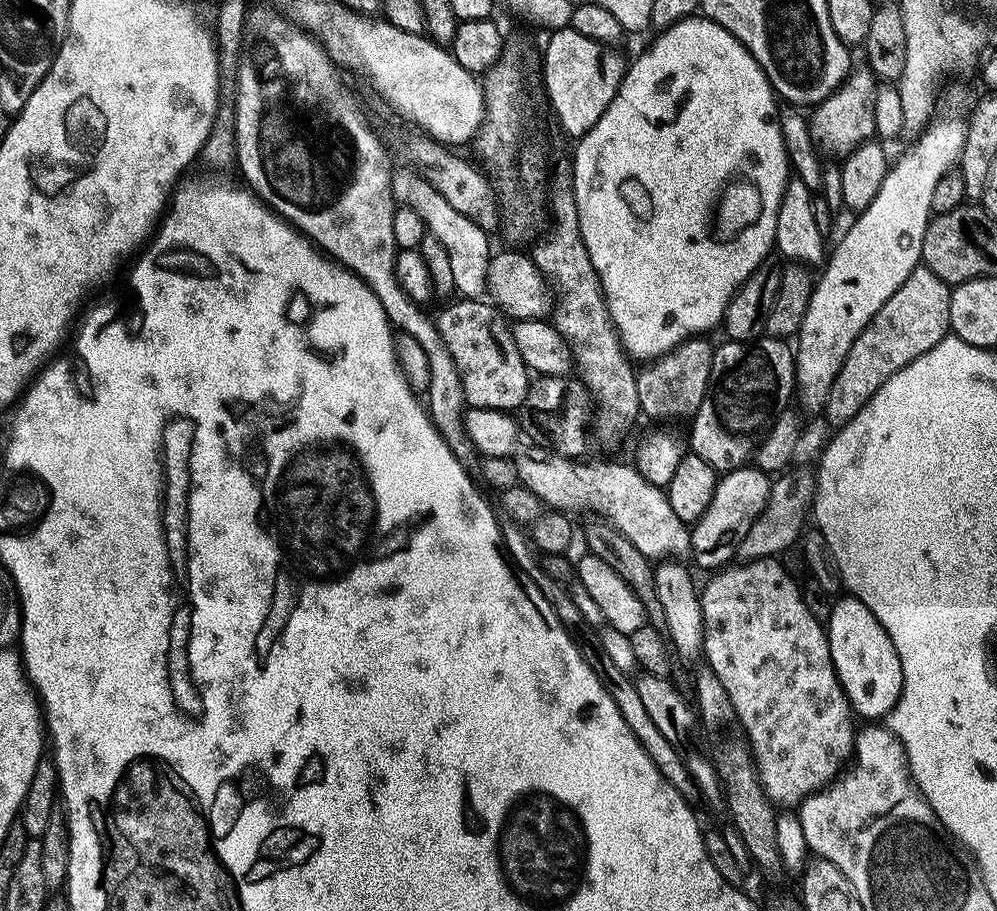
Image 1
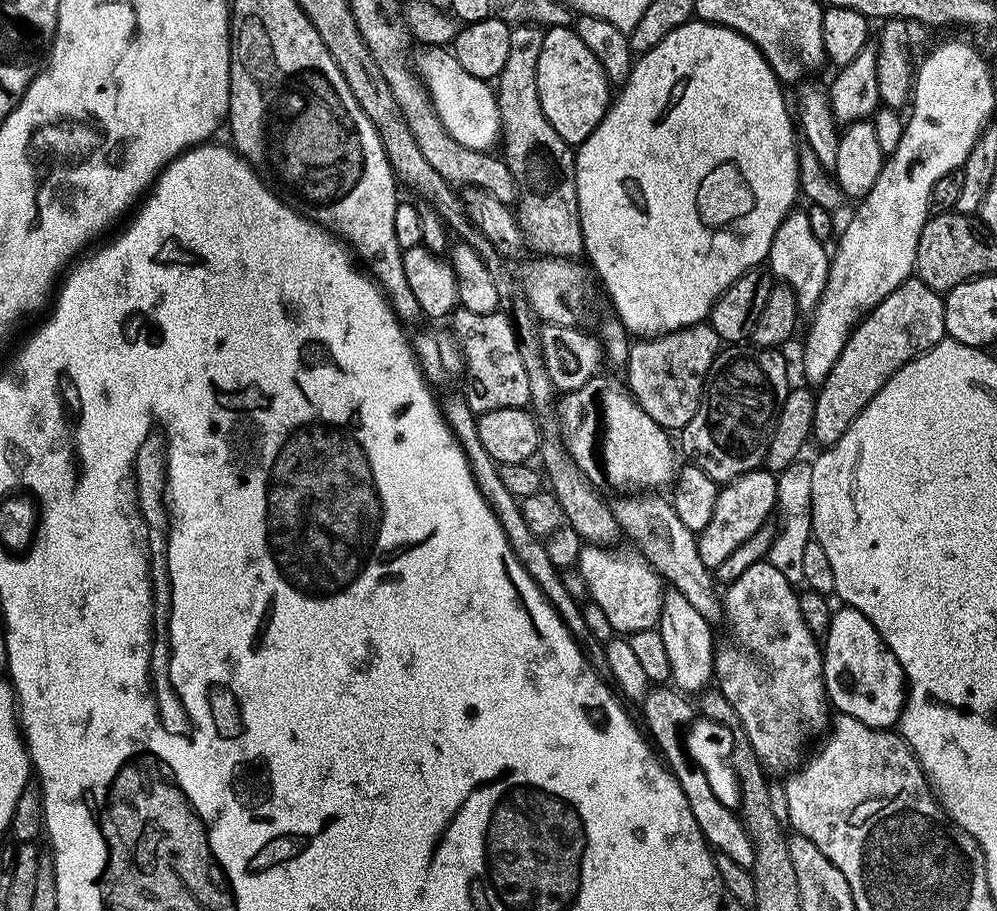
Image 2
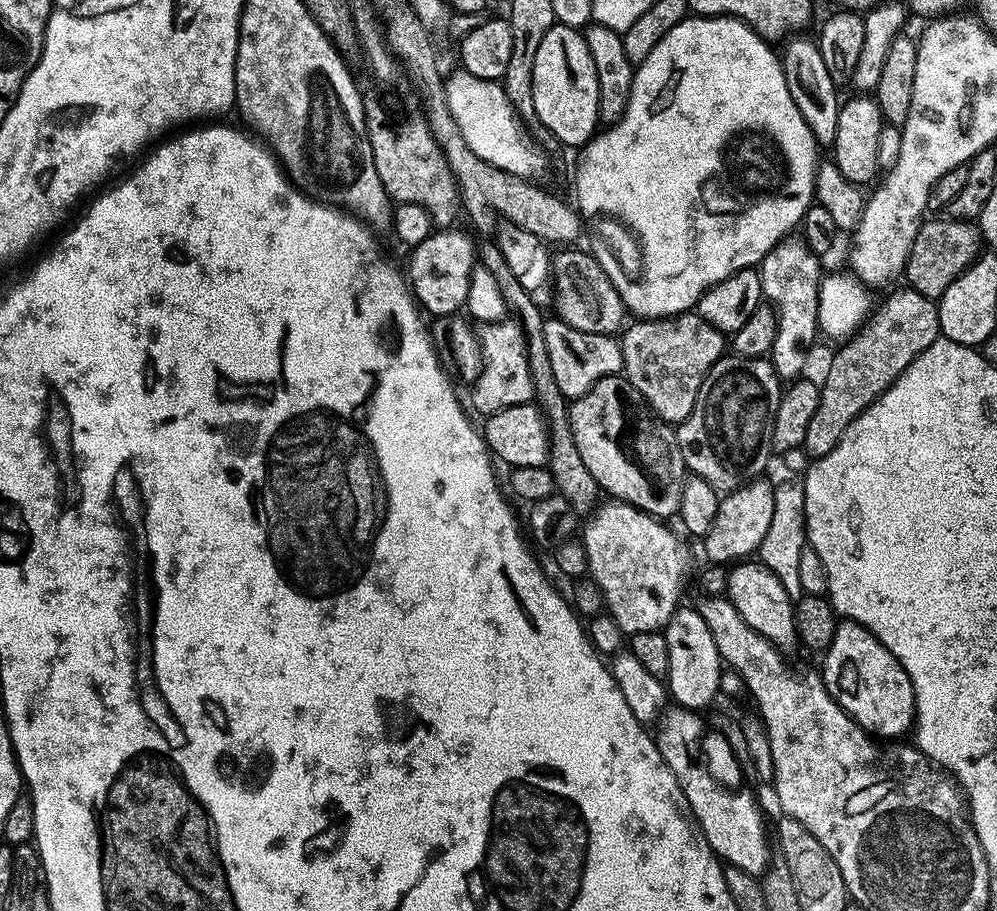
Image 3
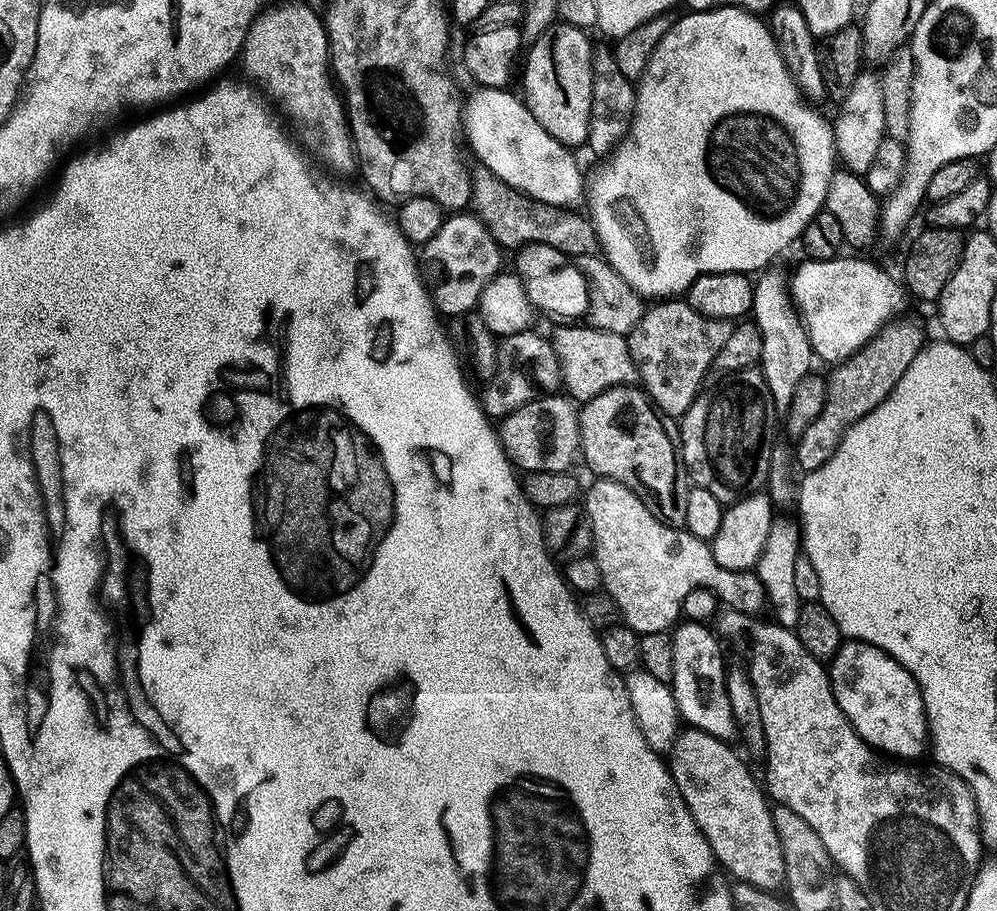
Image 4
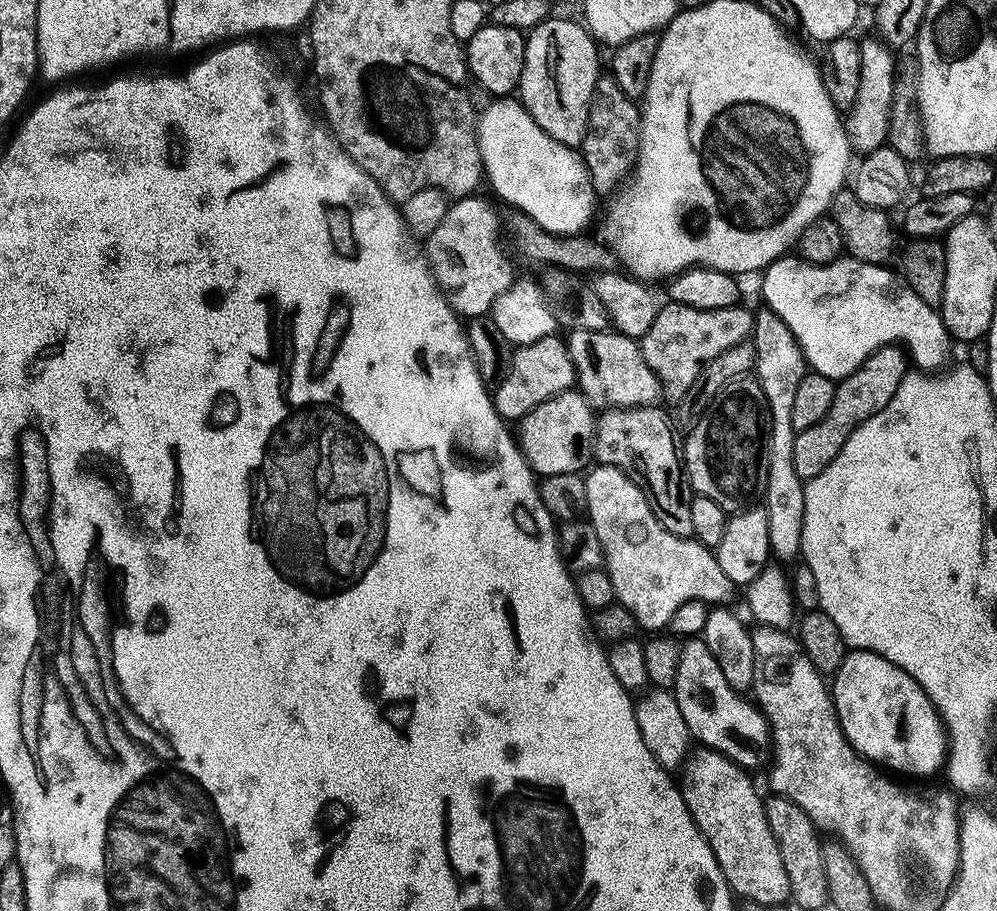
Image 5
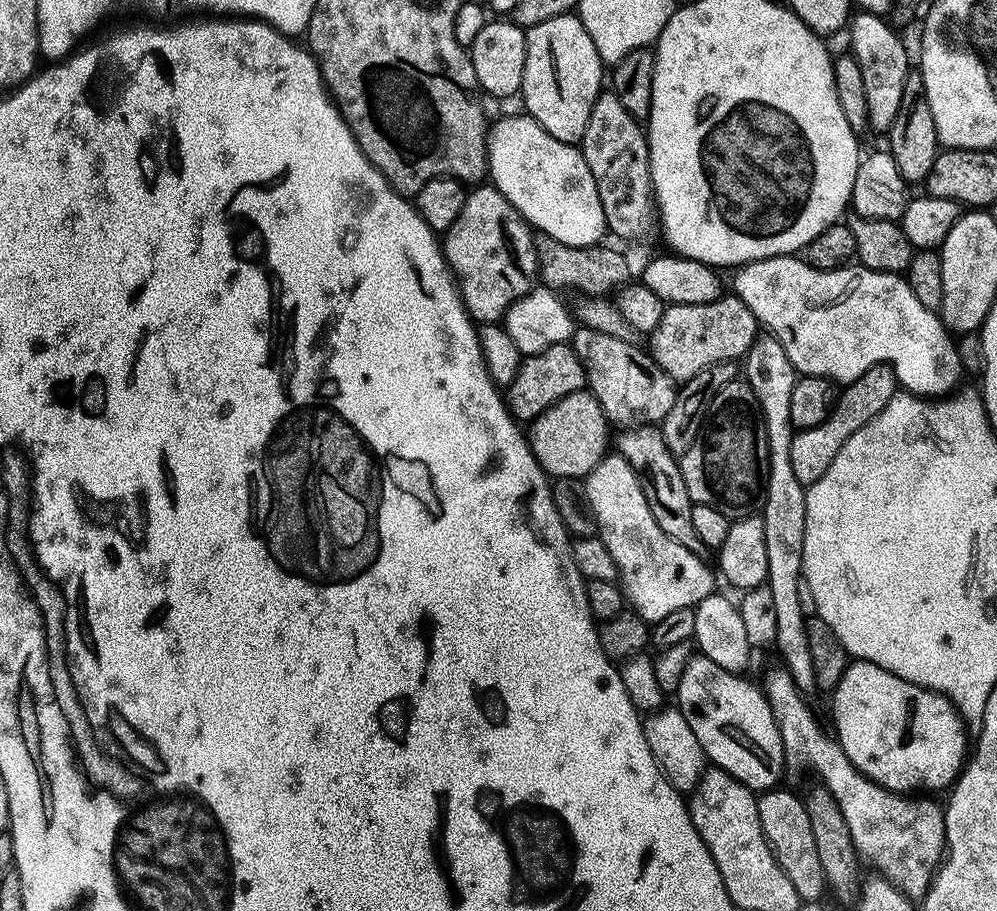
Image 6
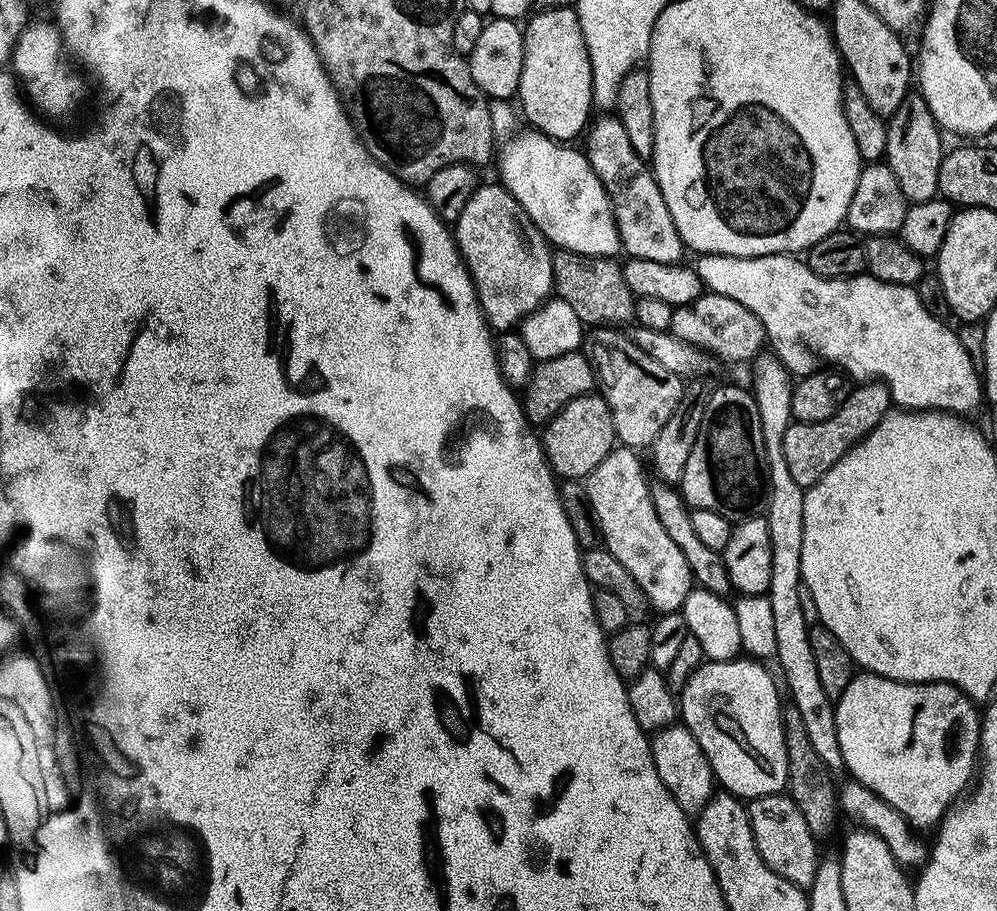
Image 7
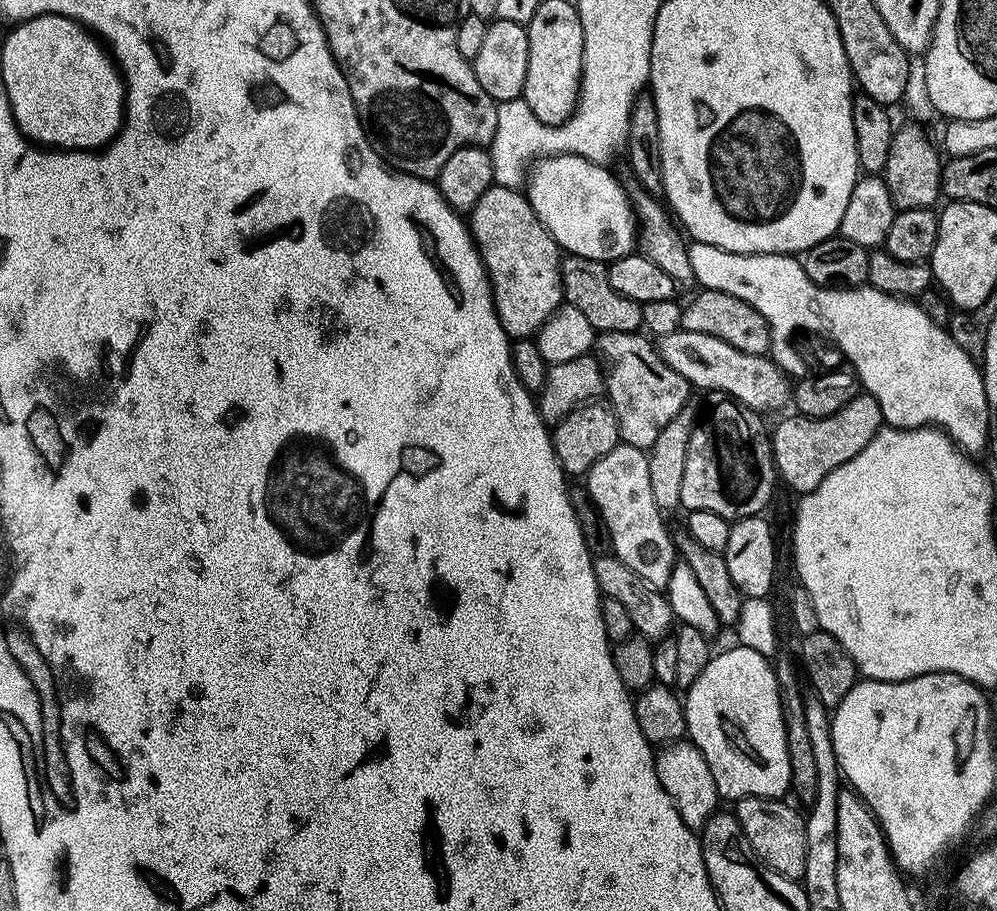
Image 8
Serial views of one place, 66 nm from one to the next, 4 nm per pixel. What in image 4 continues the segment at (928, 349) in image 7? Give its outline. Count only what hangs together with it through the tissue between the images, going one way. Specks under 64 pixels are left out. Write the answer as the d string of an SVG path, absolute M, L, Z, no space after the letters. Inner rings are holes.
M841 254L834 260L809 260L796 268L796 273L790 276L790 295L792 303L795 304L804 328L808 331L808 337L812 343L813 353L820 356L828 363L828 366L841 364L849 360L861 346L867 342L878 329L883 328L890 320L897 319L904 308L905 289L901 281L896 280L888 272L883 272L876 264L868 260L859 260L859 255Z

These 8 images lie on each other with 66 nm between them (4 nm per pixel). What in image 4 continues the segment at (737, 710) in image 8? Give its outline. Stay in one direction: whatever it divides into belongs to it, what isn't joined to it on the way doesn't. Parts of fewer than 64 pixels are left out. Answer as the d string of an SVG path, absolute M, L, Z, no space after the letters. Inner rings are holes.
M684 622L671 633L676 665L670 687L685 725L716 736L721 742L728 742L731 736L737 735L737 727L724 689L726 661L722 658L721 641L711 627L706 627L703 623Z

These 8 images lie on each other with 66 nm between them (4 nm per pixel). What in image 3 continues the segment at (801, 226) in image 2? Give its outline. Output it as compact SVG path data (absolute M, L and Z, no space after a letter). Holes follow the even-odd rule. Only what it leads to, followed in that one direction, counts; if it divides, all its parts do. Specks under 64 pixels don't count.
M785 238L775 244L758 265L764 300L776 312L776 337L770 359L784 382L791 382L803 373L800 371L808 360L808 351L818 337L818 298L822 279L820 264L821 257L808 248L803 238Z

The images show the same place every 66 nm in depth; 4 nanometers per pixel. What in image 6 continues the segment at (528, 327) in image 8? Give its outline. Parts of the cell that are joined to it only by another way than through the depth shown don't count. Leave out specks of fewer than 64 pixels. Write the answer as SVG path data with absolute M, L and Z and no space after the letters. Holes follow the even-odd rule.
M476 186L468 192L462 214L442 236L444 261L456 277L465 310L477 325L501 323L512 303L532 291L538 276L533 229L495 186L484 187ZM508 236L516 236L516 256L508 245Z

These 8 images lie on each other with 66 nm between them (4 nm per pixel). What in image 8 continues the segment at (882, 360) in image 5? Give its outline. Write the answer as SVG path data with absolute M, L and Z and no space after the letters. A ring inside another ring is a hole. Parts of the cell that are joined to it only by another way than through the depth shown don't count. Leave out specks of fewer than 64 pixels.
M867 394L856 395L853 400L846 402L846 406L842 406L842 410L838 410L838 414L821 420L810 420L799 414L791 415L786 417L776 429L774 427L771 429L770 439L772 461L776 464L779 483L783 487L785 484L786 487L793 488L796 494L814 491L822 482L822 478L830 474L830 470L838 470L842 462L850 462L850 458L854 458L854 454L861 452L879 434L880 429L885 427L882 406L878 406L878 402Z

